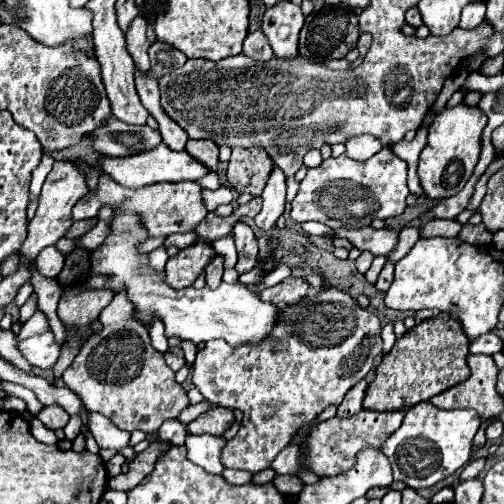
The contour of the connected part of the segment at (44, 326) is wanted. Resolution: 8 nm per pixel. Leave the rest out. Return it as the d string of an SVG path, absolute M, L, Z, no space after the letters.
M36 311L20 329L18 333L18 341L26 339L26 337L32 337L32 335L40 335L40 333L46 333L50 331L50 325L48 325L48 317L42 313L42 311Z

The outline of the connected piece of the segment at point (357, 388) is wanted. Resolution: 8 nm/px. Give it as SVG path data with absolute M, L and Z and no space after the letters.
M362 379L362 381L358 381L358 383L346 393L344 401L342 401L340 407L338 407L338 415L340 415L340 417L350 417L350 415L362 411L362 399L364 399L366 387L368 387L368 383L366 383L366 379Z

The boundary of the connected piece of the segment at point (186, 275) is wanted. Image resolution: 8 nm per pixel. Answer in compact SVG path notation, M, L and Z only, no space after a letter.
M196 243L188 249L180 249L176 257L170 257L166 263L166 283L174 289L190 287L204 267L214 259L216 251L210 243Z

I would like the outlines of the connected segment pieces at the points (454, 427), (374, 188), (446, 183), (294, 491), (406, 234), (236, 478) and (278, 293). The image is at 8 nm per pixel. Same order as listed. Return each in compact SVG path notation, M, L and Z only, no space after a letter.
M428 401L410 407L402 427L394 431L382 447L382 453L392 463L394 481L404 481L412 489L422 489L454 475L470 461L472 439L480 423L482 421L474 409L442 411Z
M384 147L378 151L374 157L368 161L354 161L346 153L340 157L330 157L324 159L318 167L308 169L308 175L300 181L300 191L290 203L290 217L292 221L304 223L304 221L318 221L318 223L328 223L328 227L336 229L354 229L356 225L370 225L372 219L392 219L404 213L406 209L406 197L408 197L408 187L406 187L406 173L408 165L400 157L392 153L390 147Z
M458 103L456 107L444 107L428 129L428 143L420 153L420 165L418 165L418 177L420 185L426 191L430 199L446 199L450 195L456 195L472 175L476 161L480 157L480 137L488 123L488 117L484 117L484 111L474 105Z
M278 475L272 483L284 495L298 495L300 489L304 487L304 481L296 475Z
M402 227L400 241L398 241L396 249L392 251L392 255L388 255L388 261L402 259L418 239L420 239L420 227Z
M224 469L224 479L232 485L244 485L244 483L250 483L252 475L248 471L232 471L232 469Z
M288 277L282 283L262 291L260 299L266 303L274 303L274 305L288 305L288 303L302 301L308 295L308 289L310 289L310 285L304 279Z

